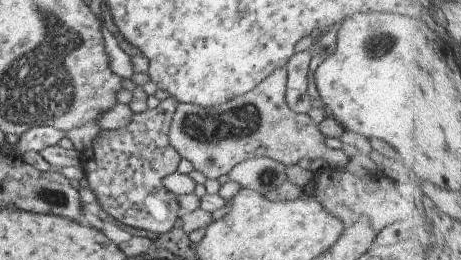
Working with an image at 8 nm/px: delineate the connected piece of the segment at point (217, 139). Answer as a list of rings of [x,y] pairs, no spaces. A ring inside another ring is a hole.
[[[285,69],[267,75],[258,85],[242,95],[217,106],[201,108],[180,104],[174,110],[168,143],[179,157],[192,163],[194,170],[208,179],[226,175],[238,162],[250,158],[268,158],[283,166],[296,165],[304,159],[322,159],[324,136],[306,114],[294,113],[285,105]]]

